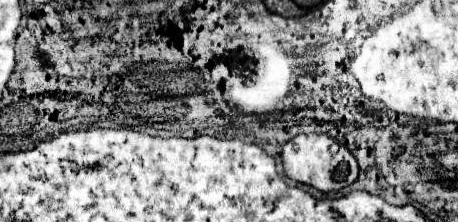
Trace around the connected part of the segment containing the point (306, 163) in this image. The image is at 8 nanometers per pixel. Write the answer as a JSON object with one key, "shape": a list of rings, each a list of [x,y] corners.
{"shape":[[[297,134],[283,146],[283,168],[287,176],[295,182],[309,184],[321,192],[339,192],[357,180],[357,160],[355,156],[337,140],[327,134]]]}

